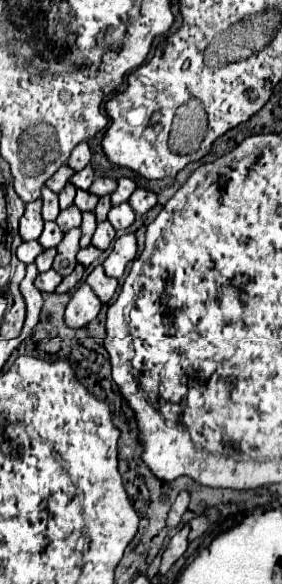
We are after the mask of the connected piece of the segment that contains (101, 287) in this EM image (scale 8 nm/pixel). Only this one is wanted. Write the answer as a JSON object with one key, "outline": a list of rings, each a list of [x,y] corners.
{"outline":[[[97,265],[97,267],[89,273],[87,283],[91,285],[91,289],[99,295],[99,299],[101,299],[103,303],[107,303],[107,301],[115,295],[115,289],[117,289],[117,279],[105,275],[103,265]]]}

